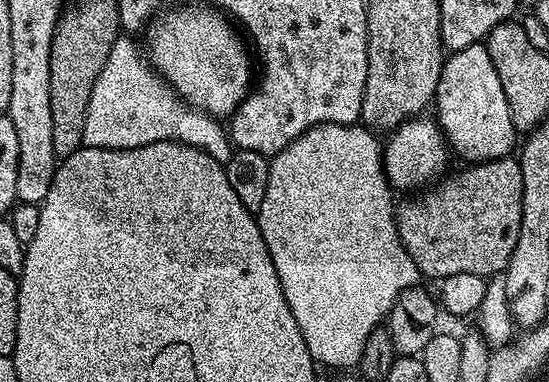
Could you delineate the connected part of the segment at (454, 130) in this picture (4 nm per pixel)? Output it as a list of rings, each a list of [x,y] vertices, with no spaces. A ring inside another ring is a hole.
[[[483,42],[469,44],[469,48],[461,48],[444,57],[441,76],[437,80],[433,117],[438,122],[448,147],[454,153],[456,150],[464,158],[464,163],[492,162],[498,158],[508,157],[516,149],[517,131],[513,124],[513,116],[509,116],[509,100],[505,100],[505,88],[501,88],[497,68],[493,68],[493,60],[489,60],[489,52]]]

